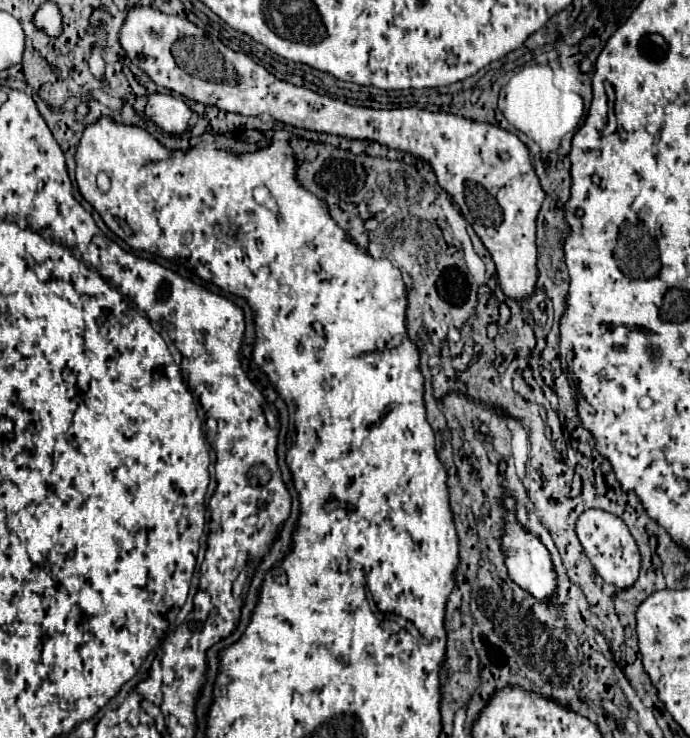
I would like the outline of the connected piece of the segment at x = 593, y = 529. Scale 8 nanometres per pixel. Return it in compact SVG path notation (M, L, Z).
M588 509L580 515L578 523L576 523L576 533L578 539L590 559L590 563L594 565L596 573L610 585L616 587L632 587L634 581L638 579L640 573L640 553L638 553L638 545L634 541L634 537L630 535L626 523L602 509Z

